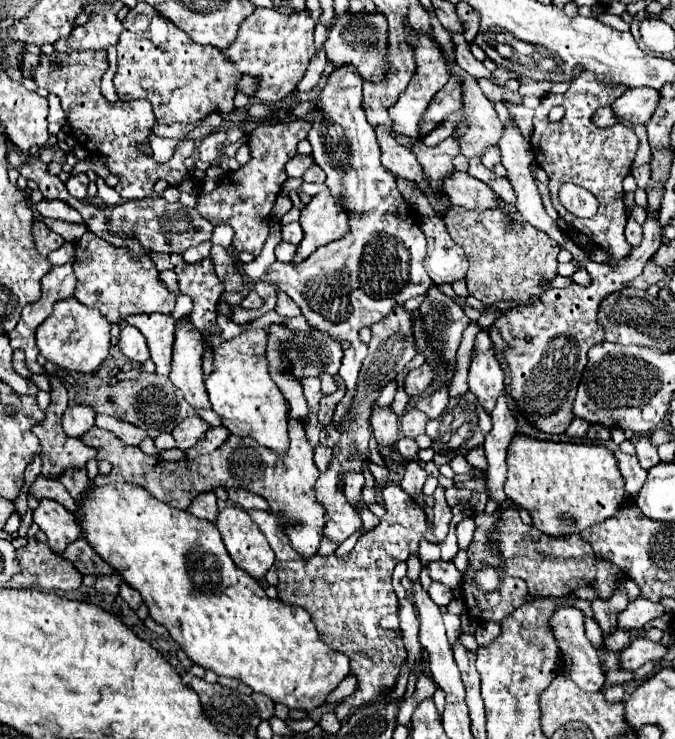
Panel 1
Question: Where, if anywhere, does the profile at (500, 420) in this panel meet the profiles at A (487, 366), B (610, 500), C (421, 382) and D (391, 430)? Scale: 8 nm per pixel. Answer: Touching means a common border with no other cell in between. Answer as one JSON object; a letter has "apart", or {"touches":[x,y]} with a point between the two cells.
{"A":{"touches":[495,402]},"B":{"touches":[506,469]},"C":"apart","D":"apart"}

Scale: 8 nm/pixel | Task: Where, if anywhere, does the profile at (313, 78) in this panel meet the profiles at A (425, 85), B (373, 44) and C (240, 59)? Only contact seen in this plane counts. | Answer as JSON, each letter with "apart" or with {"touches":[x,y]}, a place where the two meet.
{"A":"apart","B":{"touches":[325,52]},"C":{"touches":[305,72]}}

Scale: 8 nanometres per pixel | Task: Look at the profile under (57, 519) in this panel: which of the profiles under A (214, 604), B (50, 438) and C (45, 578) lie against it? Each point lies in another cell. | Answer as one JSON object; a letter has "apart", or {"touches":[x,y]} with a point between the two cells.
{"A":{"touches":[79,525]},"B":"apart","C":{"touches":[48,545]}}

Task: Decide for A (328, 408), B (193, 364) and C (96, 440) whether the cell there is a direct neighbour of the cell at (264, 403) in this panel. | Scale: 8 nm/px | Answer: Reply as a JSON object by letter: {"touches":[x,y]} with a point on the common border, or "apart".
{"A":"apart","B":{"touches":[207,393]},"C":{"touches":[267,446]}}

